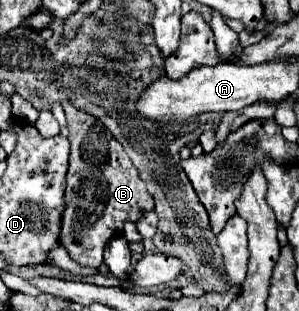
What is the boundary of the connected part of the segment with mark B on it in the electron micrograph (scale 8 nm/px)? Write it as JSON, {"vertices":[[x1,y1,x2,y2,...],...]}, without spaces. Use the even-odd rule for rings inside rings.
{"vertices":[[69,102,63,104,63,110,67,114,71,158,59,242,77,264,99,268,103,264,103,250,111,238,123,234,125,222,137,224,147,210,153,210,153,198,147,194,147,184,139,178,121,142,99,120,73,108]]}

